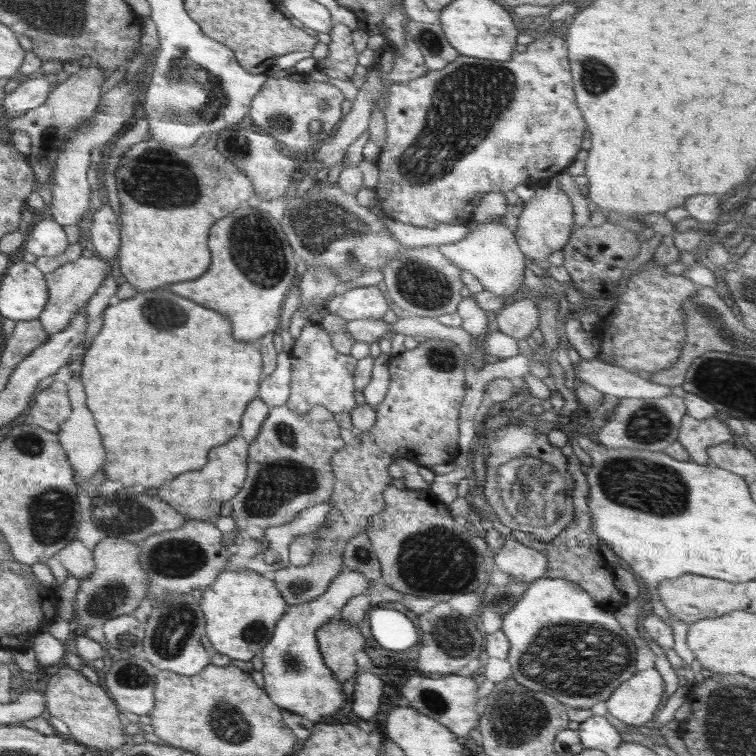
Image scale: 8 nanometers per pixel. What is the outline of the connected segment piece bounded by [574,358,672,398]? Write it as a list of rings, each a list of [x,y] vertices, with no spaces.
[[[582,359],[577,368],[574,367],[577,382],[597,388],[600,392],[618,398],[662,398],[671,393],[671,387],[664,386],[600,359]]]

